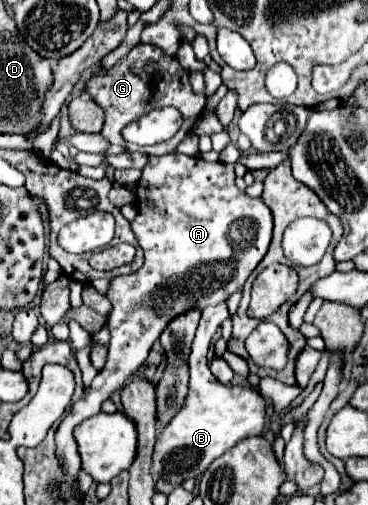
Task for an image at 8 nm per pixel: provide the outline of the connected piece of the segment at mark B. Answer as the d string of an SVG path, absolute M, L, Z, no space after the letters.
M226 302L202 310L202 318L190 354L190 386L186 404L176 412L170 424L156 438L152 456L152 476L166 480L172 486L188 478L200 478L202 472L208 468L208 464L212 464L218 456L230 450L238 440L262 434L266 424L266 404L260 392L252 390L250 386L220 384L206 364L206 352L210 340L226 318L228 318Z

